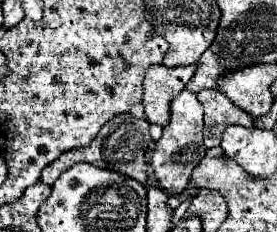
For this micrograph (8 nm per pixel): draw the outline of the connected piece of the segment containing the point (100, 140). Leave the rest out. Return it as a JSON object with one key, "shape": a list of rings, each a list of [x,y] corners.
{"shape":[[[122,113],[122,115],[116,115],[112,117],[106,125],[102,125],[102,129],[98,131],[98,135],[90,141],[90,145],[86,147],[78,147],[78,149],[72,149],[68,153],[62,153],[58,159],[54,159],[44,171],[42,171],[42,183],[46,185],[52,185],[60,173],[74,165],[74,163],[92,163],[92,165],[98,165],[100,169],[102,167],[108,167],[108,169],[114,169],[118,173],[124,173],[128,177],[134,177],[136,181],[142,181],[146,183],[148,181],[148,165],[146,165],[146,151],[150,147],[150,131],[148,131],[150,123],[146,119],[136,119],[132,117],[130,113]]]}

